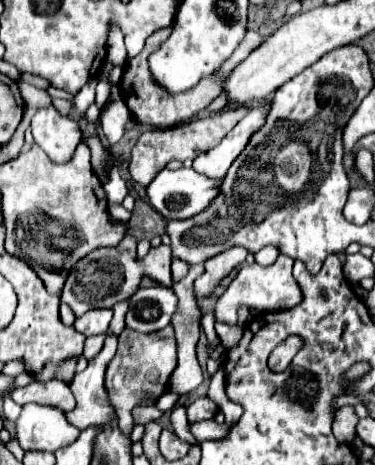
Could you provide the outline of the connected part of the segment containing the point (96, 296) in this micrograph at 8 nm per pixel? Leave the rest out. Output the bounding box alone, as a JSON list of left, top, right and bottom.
[61,233,172,317]

